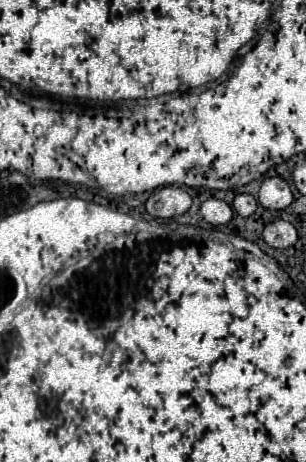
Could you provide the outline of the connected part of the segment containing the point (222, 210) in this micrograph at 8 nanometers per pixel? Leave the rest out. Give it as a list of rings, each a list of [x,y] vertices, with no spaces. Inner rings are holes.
[[[208,199],[208,201],[204,201],[202,207],[200,207],[200,211],[202,211],[204,221],[210,223],[210,225],[224,225],[224,223],[228,223],[232,219],[230,205],[226,205],[220,199]]]

